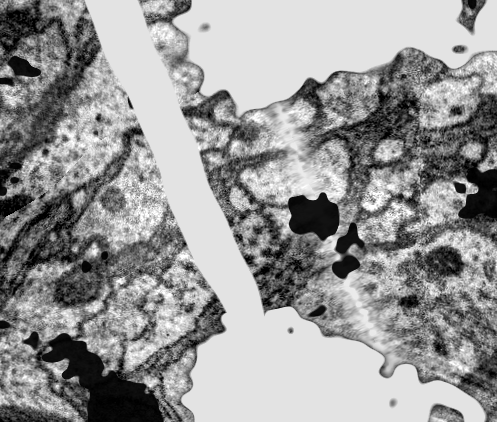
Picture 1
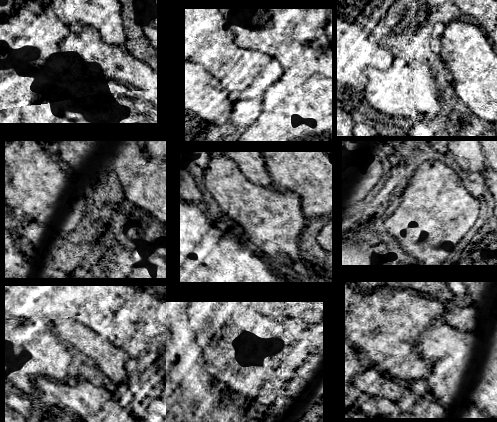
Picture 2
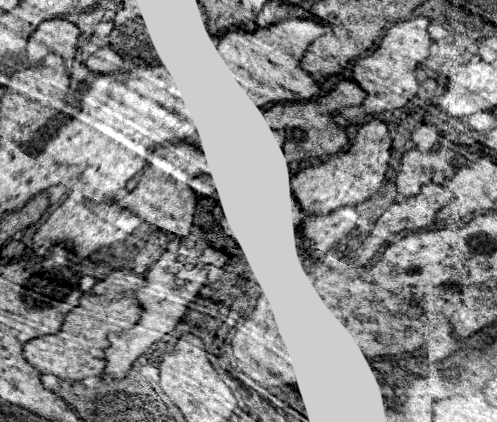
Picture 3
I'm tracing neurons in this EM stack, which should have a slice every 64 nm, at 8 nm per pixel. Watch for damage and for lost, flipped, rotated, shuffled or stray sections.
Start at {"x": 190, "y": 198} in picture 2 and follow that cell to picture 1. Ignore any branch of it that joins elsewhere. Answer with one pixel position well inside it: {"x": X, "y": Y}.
{"x": 156, "y": 5}

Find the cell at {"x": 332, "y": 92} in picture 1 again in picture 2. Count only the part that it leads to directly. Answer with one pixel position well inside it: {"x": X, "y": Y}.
{"x": 482, "y": 80}

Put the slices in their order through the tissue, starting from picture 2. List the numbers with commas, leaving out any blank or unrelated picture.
2, 3, 1

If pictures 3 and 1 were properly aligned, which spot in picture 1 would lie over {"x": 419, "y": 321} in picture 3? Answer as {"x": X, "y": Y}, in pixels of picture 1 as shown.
{"x": 416, "y": 358}

